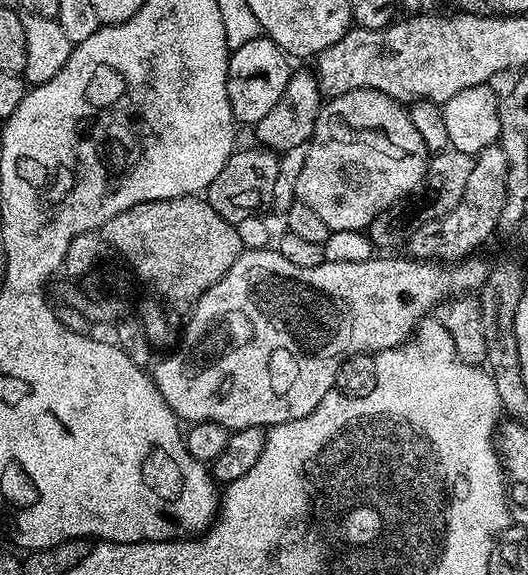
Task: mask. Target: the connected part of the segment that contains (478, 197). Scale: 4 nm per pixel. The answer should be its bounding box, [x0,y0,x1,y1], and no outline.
[405,145,507,261]

